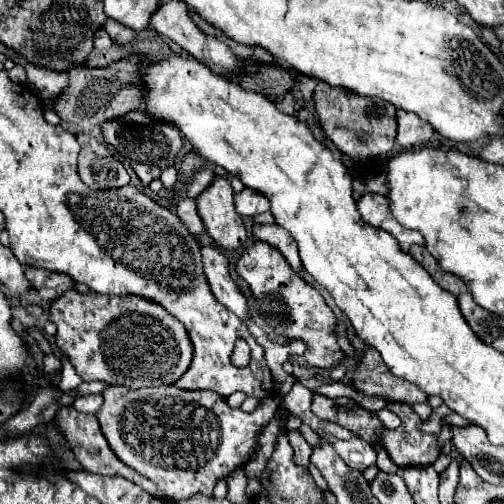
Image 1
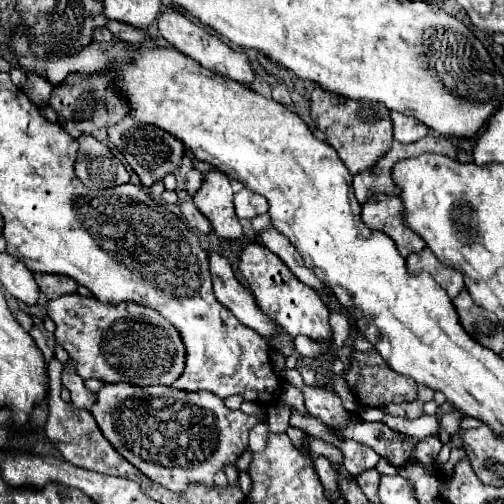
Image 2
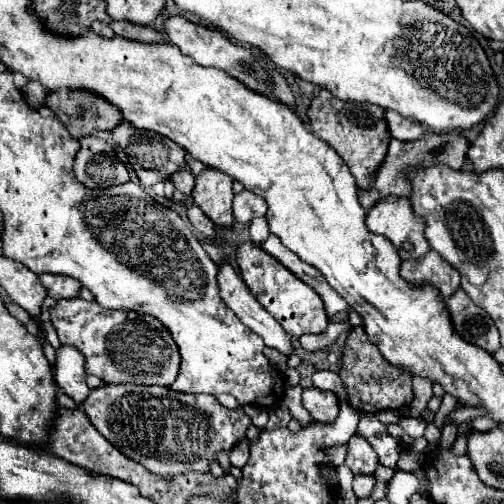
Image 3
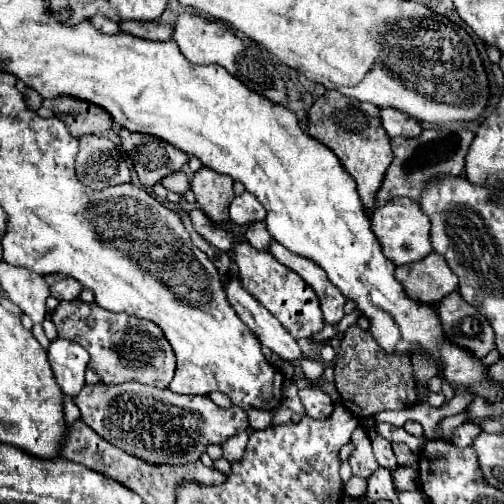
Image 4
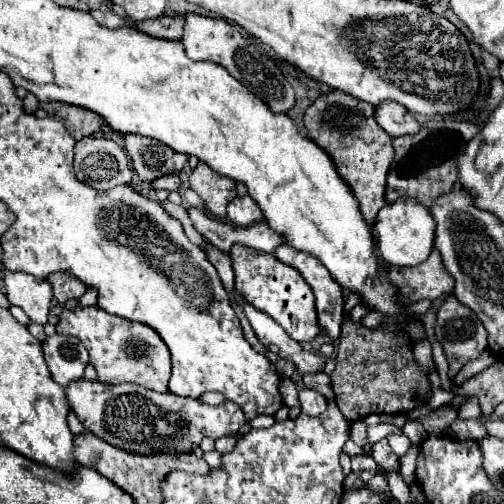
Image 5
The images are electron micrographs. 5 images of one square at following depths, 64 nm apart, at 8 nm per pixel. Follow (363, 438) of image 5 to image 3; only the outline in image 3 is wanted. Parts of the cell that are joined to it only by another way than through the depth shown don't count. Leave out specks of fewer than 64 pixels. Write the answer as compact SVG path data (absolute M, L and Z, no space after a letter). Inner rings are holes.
M352 436L348 442L348 456L346 456L346 466L354 474L374 474L378 464L378 456L372 450L368 442L364 442L358 436Z

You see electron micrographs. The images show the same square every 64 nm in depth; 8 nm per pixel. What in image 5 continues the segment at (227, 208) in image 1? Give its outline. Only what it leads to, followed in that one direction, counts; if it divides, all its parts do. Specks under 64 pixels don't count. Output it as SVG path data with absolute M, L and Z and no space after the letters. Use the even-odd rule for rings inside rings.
M200 162L190 174L190 188L202 198L204 208L212 216L226 218L226 208L236 196L236 182L216 174L204 162Z

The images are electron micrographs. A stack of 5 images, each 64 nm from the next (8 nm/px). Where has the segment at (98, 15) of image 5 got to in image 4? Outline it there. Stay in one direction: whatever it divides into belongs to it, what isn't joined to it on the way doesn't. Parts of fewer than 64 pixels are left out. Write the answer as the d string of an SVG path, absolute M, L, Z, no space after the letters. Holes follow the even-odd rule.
M94 16L90 22L96 24L96 28L102 30L102 32L106 32L106 34L116 34L118 32L118 24L114 20L106 18L106 16Z

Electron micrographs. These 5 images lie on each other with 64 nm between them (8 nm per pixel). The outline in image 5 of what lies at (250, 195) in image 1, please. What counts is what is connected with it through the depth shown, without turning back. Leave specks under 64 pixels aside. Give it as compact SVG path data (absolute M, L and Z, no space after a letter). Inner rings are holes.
M246 194L246 196L236 196L228 204L228 218L232 224L244 228L244 226L264 220L264 214L260 212L260 206L252 200L252 196Z

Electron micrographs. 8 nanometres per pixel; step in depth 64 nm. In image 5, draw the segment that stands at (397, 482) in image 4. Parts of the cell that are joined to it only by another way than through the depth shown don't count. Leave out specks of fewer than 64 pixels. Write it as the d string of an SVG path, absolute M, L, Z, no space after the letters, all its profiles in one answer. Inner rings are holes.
M410 450L406 458L400 460L400 474L406 486L416 486L416 458L418 458L418 450Z

